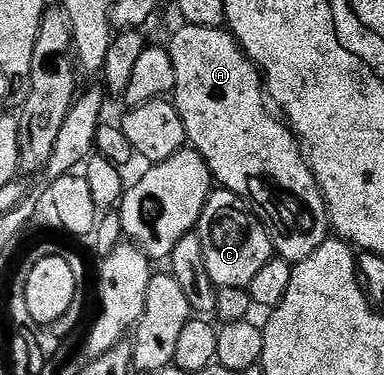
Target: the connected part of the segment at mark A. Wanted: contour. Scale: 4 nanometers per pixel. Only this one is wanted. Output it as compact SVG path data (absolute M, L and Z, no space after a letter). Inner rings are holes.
M222 27L182 28L171 37L168 50L172 65L176 65L176 85L172 102L183 119L186 138L193 150L199 151L210 167L210 174L223 188L236 193L250 204L250 210L266 227L279 259L287 259L293 265L312 257L316 249L328 237L331 230L330 214L326 211L326 199L299 140L293 130L281 118L270 115L266 108L268 95L264 90L264 76L256 64L229 30Z

